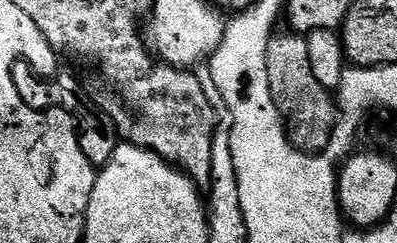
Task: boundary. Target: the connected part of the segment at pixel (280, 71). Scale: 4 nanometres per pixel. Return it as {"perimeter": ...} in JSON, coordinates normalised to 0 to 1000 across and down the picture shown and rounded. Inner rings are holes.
{"perimeter":[[[718,128],[690,140],[673,185],[673,337],[680,346],[683,403],[718,498],[736,601],[766,630],[814,630],[836,572],[851,444],[839,391],[811,362],[791,317],[773,160],[743,132]]]}

